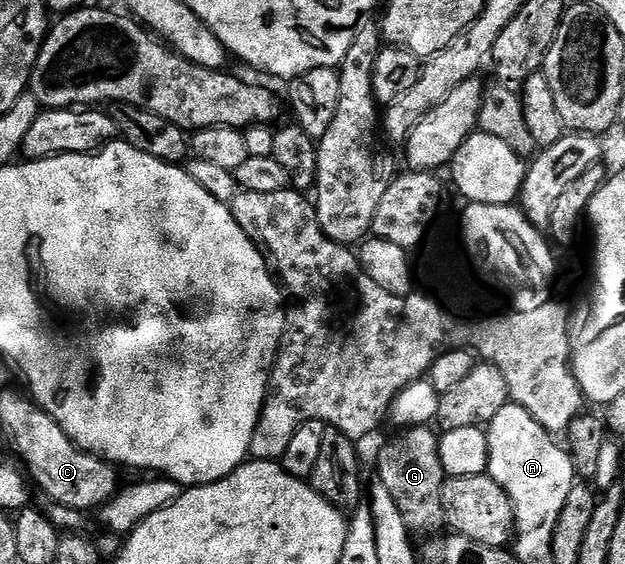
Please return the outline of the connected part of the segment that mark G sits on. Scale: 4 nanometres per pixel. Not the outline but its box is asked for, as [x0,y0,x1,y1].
[376,426,446,537]

